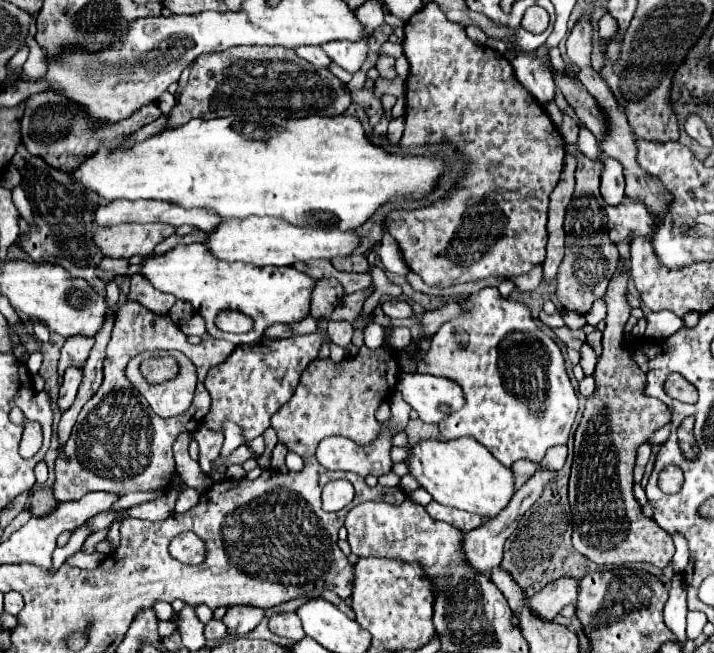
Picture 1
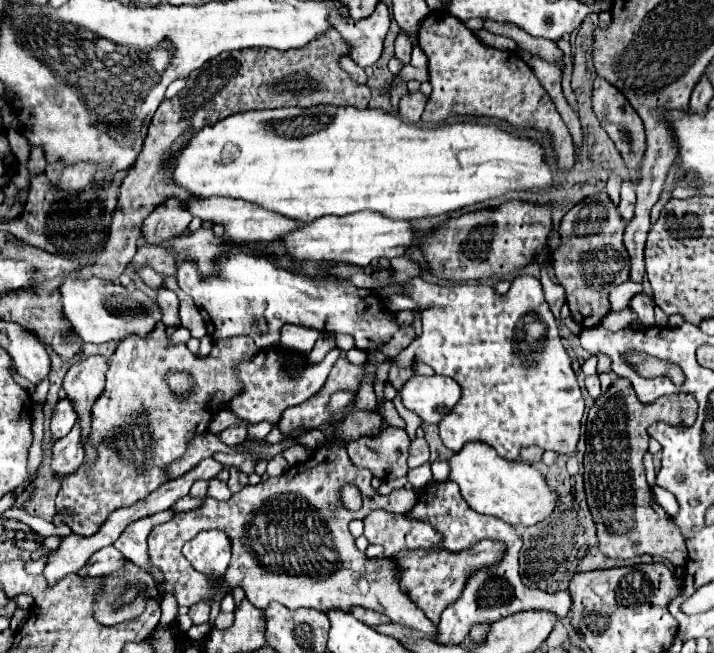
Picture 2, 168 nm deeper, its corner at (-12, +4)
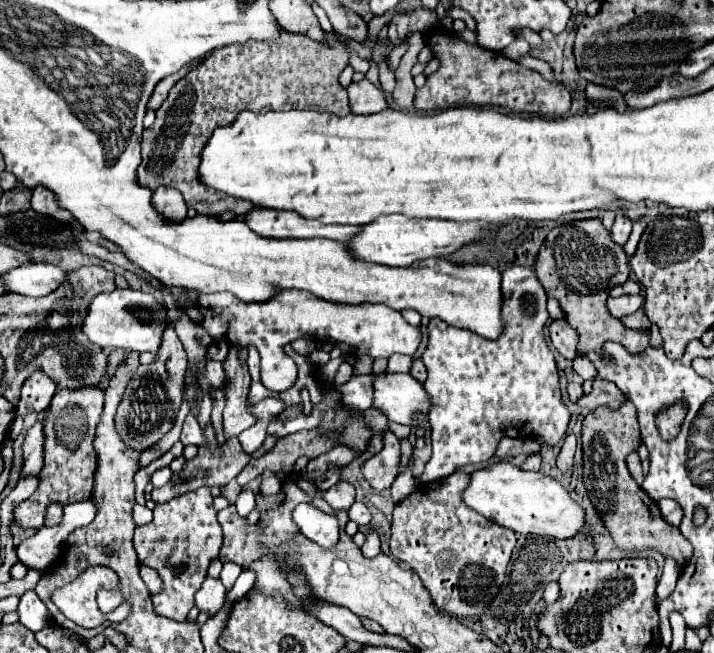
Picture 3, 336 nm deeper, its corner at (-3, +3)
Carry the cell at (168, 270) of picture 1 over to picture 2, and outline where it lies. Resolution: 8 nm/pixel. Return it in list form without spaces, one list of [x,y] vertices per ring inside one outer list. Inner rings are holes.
[[[244,253],[232,255],[220,261],[220,271],[214,277],[200,277],[196,265],[182,263],[176,279],[178,287],[188,293],[202,315],[208,317],[208,325],[212,321],[214,339],[250,335],[260,349],[268,349],[280,343],[280,329],[290,323],[312,327],[320,333],[348,333],[354,337],[356,349],[380,349],[390,359],[416,339],[414,327],[398,325],[394,313],[386,307],[386,301],[380,295],[346,283],[336,285],[334,281],[324,281],[318,285],[308,277],[276,269],[260,257],[250,257]],[[368,341],[382,347],[368,347]]]

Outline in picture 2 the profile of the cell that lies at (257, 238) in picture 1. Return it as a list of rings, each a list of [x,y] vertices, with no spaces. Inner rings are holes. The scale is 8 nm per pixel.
[[[360,211],[344,217],[320,217],[318,221],[304,223],[298,231],[286,235],[282,241],[296,259],[316,261],[344,261],[360,267],[368,267],[374,259],[400,257],[414,245],[414,227],[410,221],[388,219],[376,211]]]

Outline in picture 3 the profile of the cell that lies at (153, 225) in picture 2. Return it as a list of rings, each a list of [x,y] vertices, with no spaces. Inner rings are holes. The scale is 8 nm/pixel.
[[[159,188],[153,192],[153,208],[171,222],[183,222],[187,218],[187,206],[179,190],[175,188]]]

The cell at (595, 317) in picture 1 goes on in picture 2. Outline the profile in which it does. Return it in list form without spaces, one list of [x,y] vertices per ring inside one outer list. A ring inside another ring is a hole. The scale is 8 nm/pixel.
[[[626,281],[624,285],[618,285],[610,291],[610,303],[612,303],[612,311],[622,311],[624,307],[628,307],[630,299],[636,293],[642,293],[644,285],[642,283],[634,283],[634,281]]]

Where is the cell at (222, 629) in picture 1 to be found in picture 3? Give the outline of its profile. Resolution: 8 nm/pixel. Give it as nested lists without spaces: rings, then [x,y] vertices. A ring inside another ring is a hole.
[[[207,578],[201,586],[201,590],[195,594],[195,602],[199,612],[207,612],[209,616],[215,616],[223,604],[225,604],[225,586],[221,584],[221,580],[215,578]]]

